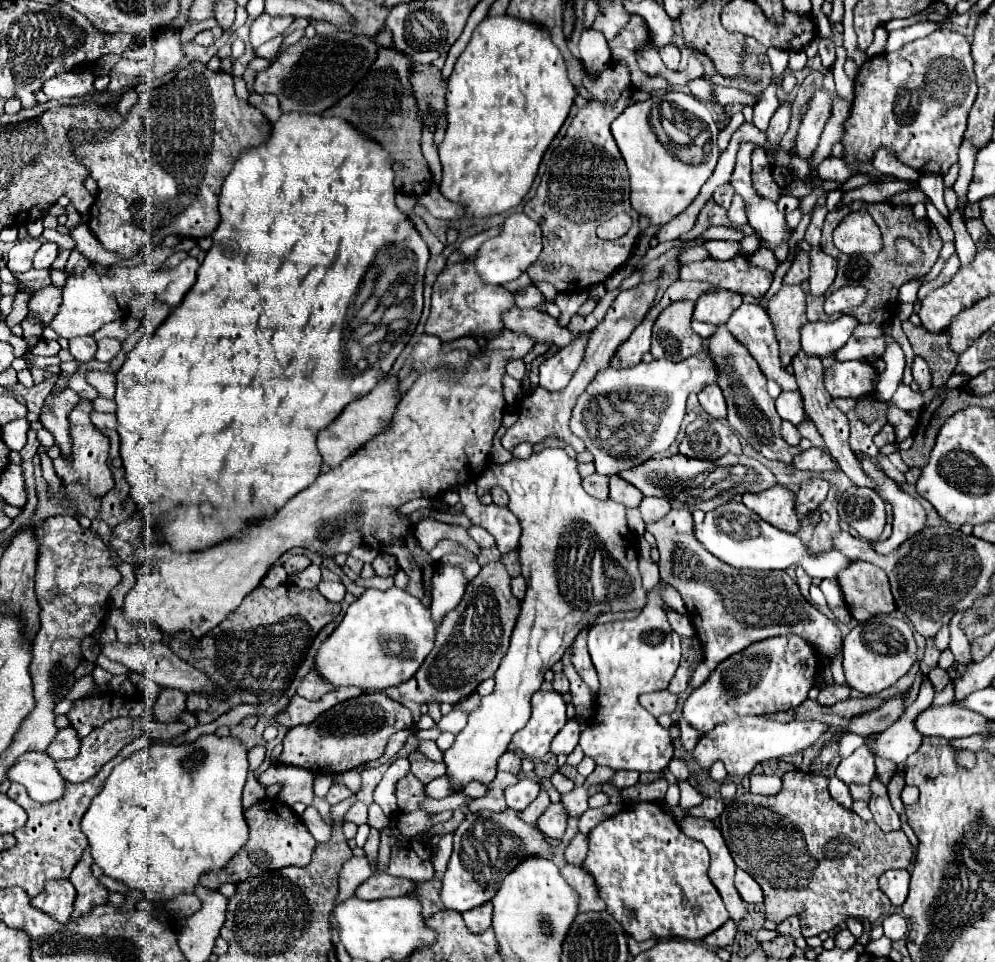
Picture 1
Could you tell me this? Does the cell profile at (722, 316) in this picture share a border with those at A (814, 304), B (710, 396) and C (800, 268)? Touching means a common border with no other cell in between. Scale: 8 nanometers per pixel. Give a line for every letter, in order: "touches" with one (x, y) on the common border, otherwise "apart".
A: apart
B: apart
C: apart

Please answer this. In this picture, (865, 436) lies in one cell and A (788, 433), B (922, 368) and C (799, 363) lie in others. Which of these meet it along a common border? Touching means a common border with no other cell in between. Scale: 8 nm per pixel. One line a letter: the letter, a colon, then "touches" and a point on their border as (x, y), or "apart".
A: apart
B: apart
C: touches (849, 435)

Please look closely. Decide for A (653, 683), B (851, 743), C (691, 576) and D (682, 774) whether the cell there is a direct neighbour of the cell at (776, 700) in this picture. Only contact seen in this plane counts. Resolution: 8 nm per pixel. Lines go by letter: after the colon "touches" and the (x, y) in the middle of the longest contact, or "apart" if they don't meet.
A: apart
B: apart
C: touches (755, 643)
D: apart

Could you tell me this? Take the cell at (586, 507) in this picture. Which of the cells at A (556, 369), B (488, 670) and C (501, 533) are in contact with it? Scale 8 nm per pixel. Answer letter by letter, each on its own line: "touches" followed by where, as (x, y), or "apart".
A: apart
B: touches (509, 639)
C: touches (520, 524)

